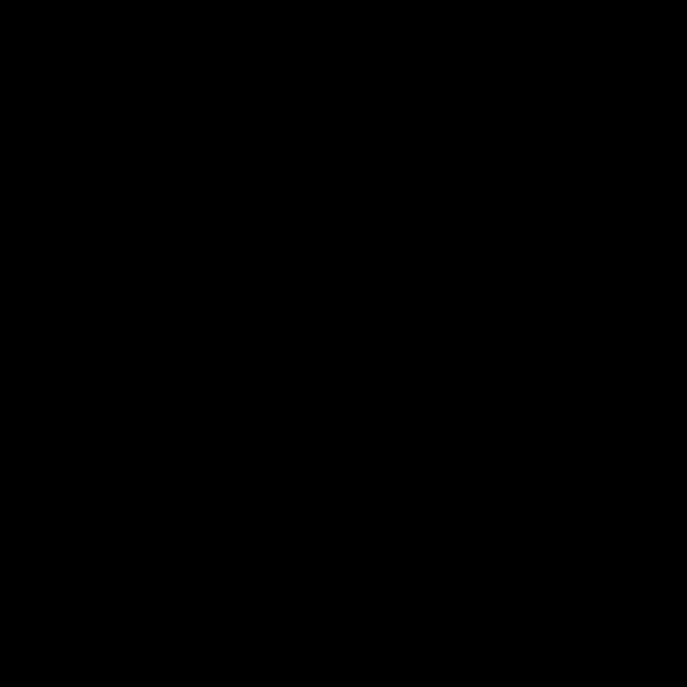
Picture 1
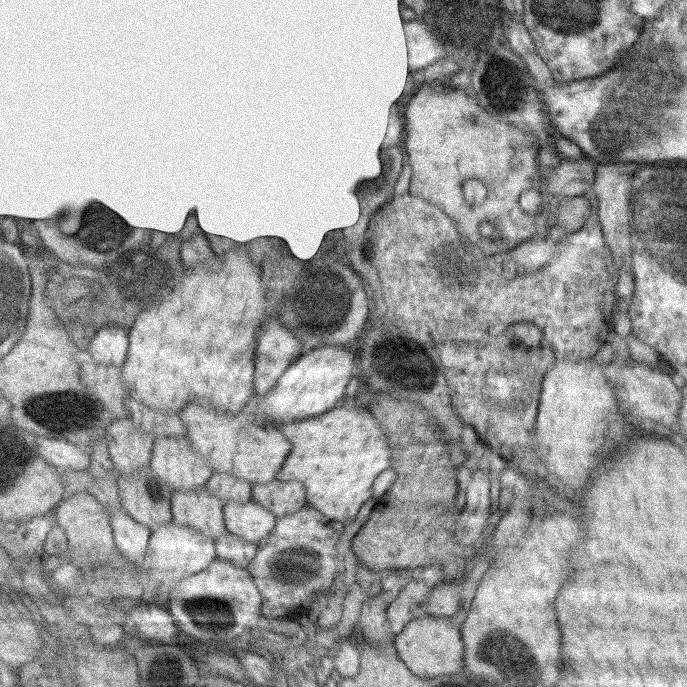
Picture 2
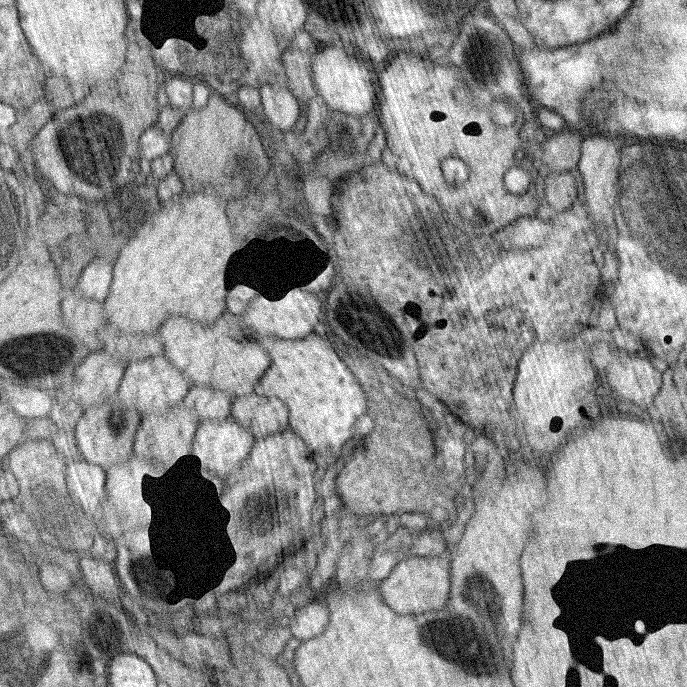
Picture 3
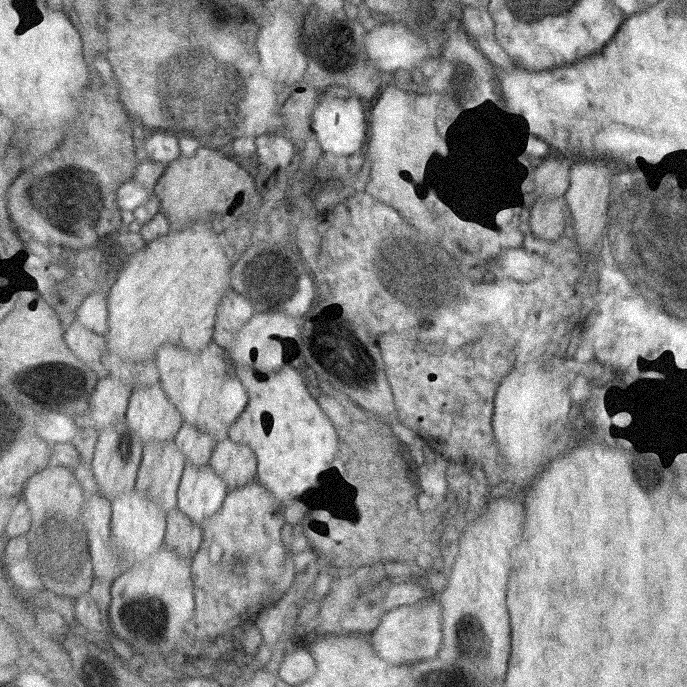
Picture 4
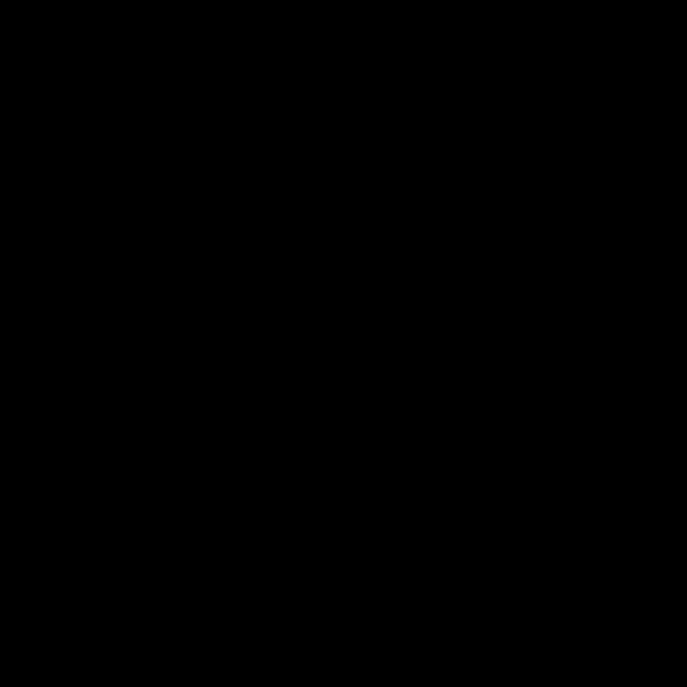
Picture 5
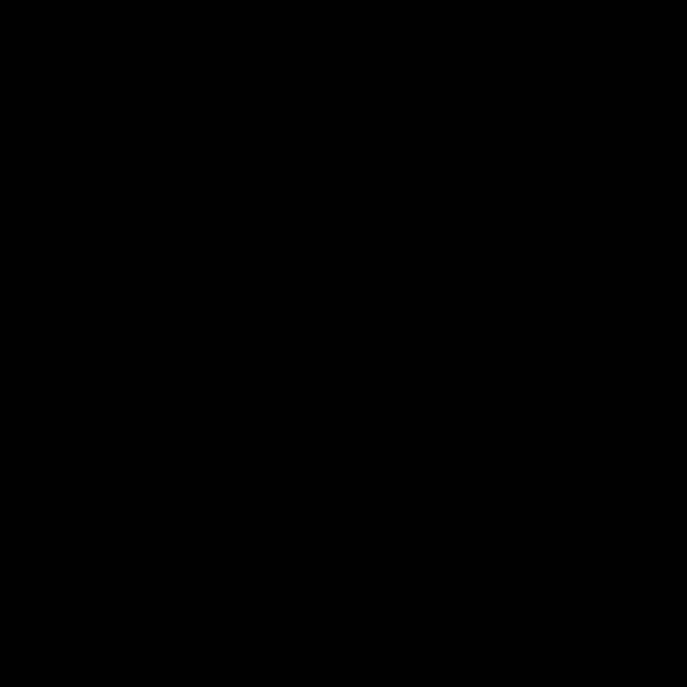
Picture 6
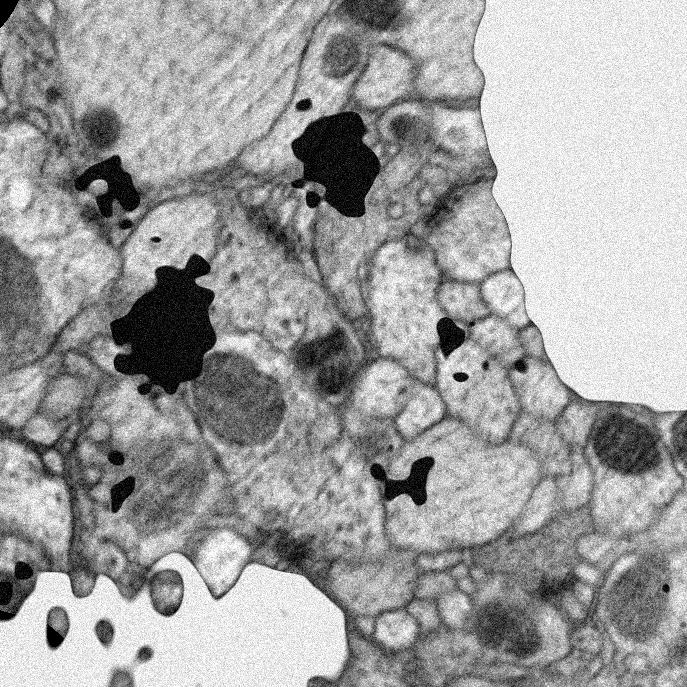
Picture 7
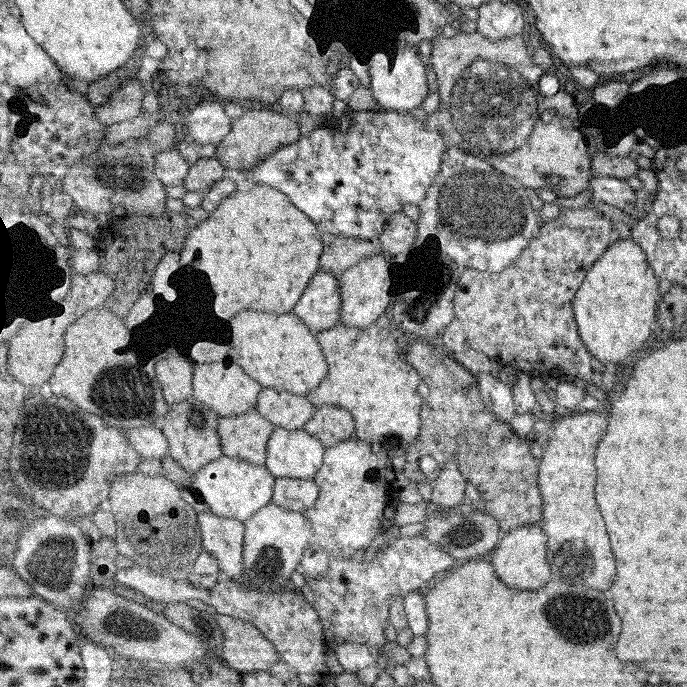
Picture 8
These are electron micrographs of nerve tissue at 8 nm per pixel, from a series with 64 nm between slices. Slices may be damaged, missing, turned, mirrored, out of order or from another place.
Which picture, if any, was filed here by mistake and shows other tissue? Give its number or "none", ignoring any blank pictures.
none

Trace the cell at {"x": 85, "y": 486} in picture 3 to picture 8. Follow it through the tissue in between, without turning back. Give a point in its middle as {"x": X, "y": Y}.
{"x": 225, "y": 539}

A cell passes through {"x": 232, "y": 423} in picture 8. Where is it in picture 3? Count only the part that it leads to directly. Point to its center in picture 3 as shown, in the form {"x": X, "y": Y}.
{"x": 168, "y": 434}

